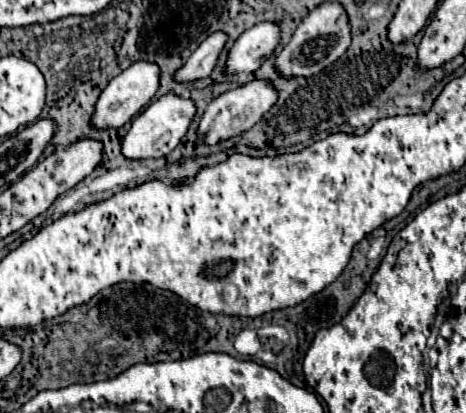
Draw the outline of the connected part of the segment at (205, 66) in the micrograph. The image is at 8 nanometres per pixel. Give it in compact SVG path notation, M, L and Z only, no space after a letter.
M214 32L214 34L210 34L196 48L196 52L188 58L186 66L182 66L182 70L178 70L178 82L200 80L200 78L210 76L210 72L214 70L214 66L218 62L218 56L222 54L226 42L228 42L228 34L226 32Z

